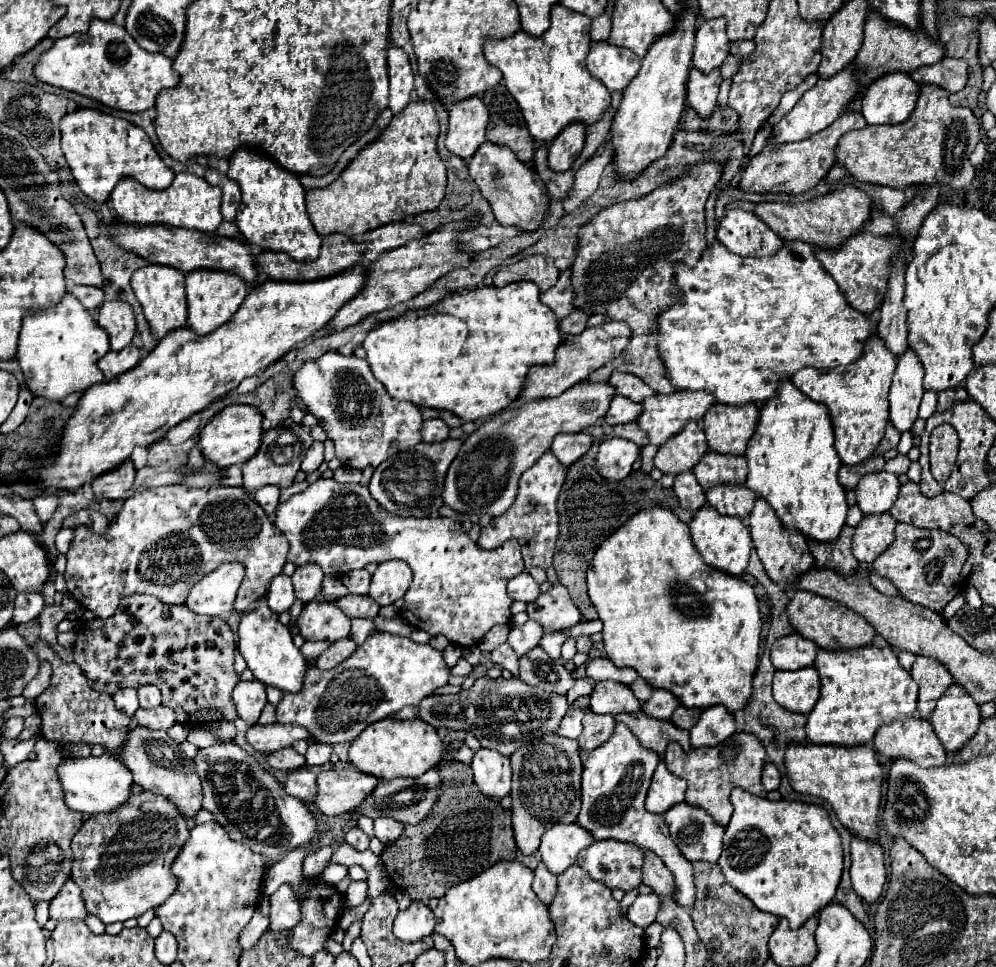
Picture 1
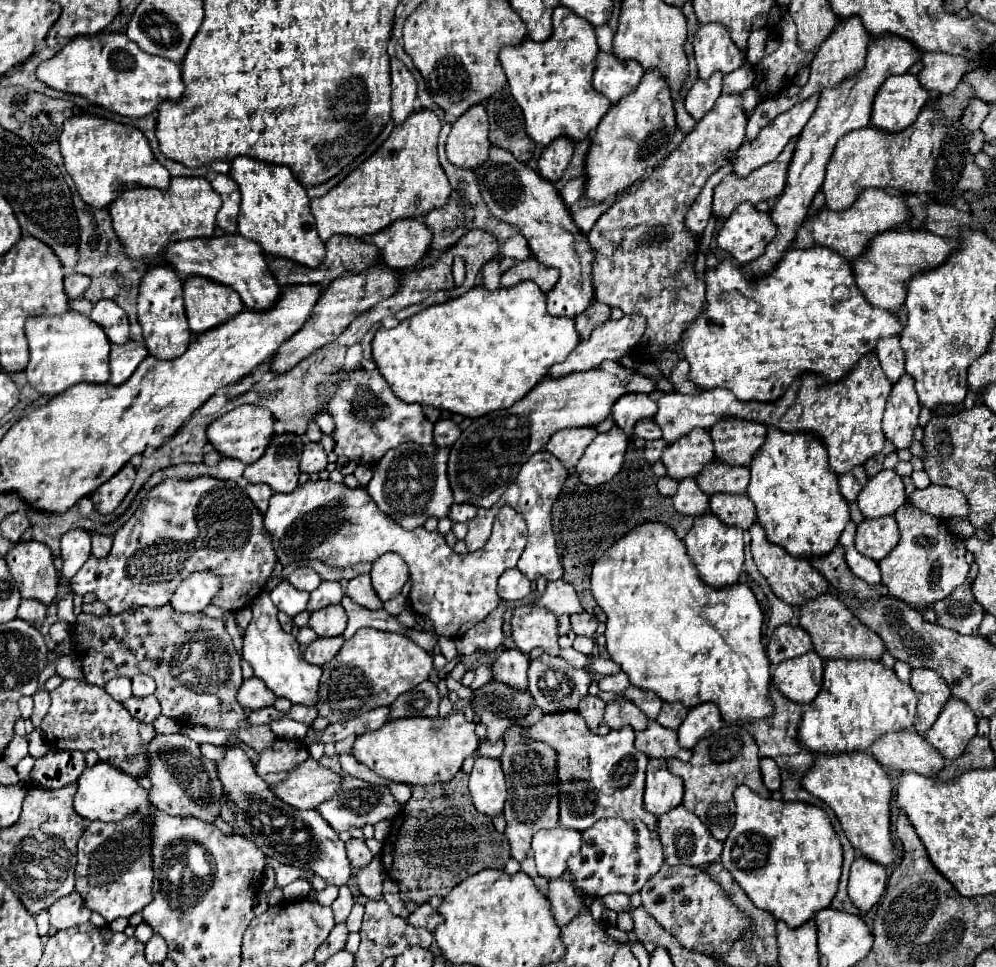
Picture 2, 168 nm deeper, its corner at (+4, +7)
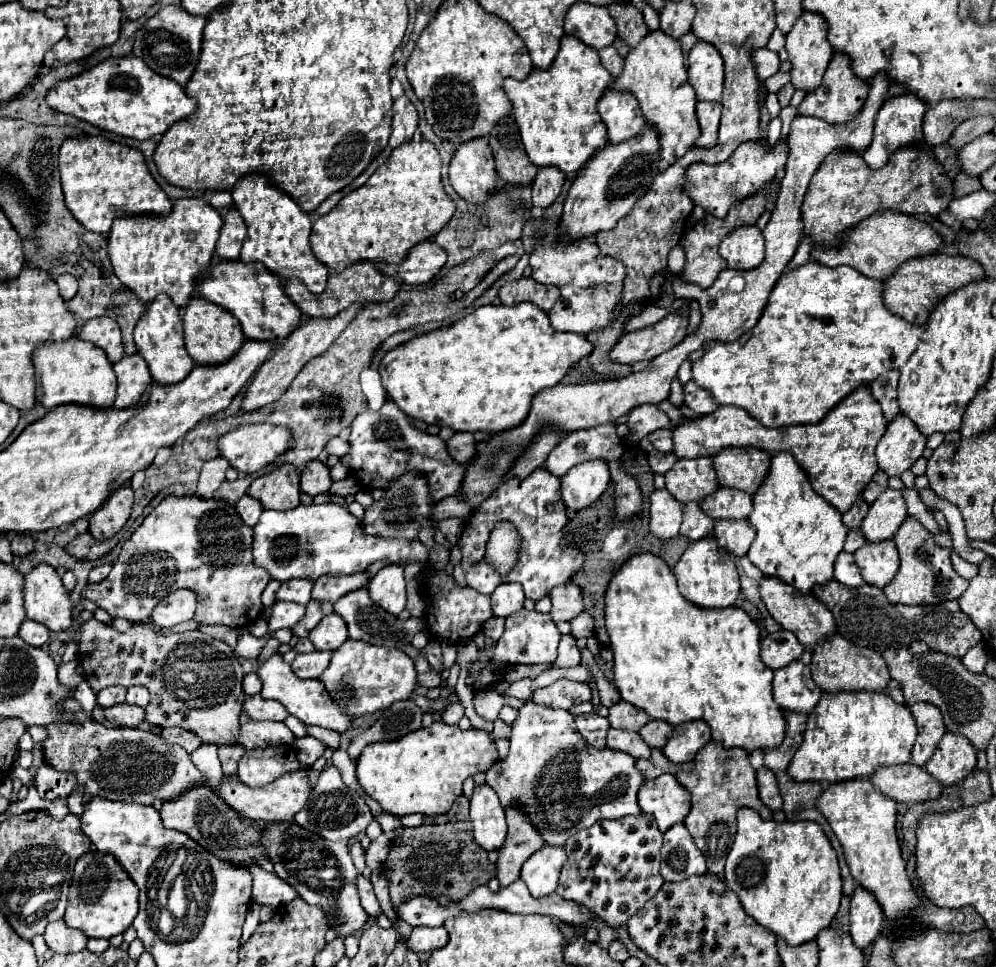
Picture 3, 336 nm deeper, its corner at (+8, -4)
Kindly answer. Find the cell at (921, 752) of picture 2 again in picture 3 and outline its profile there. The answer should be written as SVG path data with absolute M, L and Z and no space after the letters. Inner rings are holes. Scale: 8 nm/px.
M914 762L876 768L870 782L876 786L876 790L896 802L914 804L940 796L940 782L932 778L926 768Z

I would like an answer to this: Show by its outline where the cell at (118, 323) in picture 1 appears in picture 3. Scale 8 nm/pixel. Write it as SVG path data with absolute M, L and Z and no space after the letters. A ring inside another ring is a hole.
M108 316L90 318L78 336L96 344L98 348L102 348L110 362L118 362L124 356L120 326L116 324L116 320L112 320Z

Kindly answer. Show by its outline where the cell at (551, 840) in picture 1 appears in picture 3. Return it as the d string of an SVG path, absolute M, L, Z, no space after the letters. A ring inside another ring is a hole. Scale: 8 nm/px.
M544 846L534 852L522 866L520 878L526 882L534 898L548 896L556 890L560 870L566 864L566 850L560 846Z

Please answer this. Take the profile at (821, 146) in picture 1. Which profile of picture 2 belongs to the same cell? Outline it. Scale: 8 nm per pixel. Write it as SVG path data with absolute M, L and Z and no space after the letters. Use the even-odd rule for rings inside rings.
M792 139L792 141L784 147L784 151L778 155L776 161L772 161L772 163L768 163L768 165L762 165L760 169L752 171L752 173L750 173L748 177L744 177L744 179L736 177L736 175L732 175L732 173L730 173L728 177L724 177L724 179L720 181L720 185L714 189L712 215L714 215L718 221L724 221L724 217L730 215L732 209L734 209L736 205L740 205L742 201L750 201L752 205L758 205L760 201L768 201L768 199L772 199L772 197L782 195L784 185L786 185L786 169L788 169L788 165L790 165L790 161L792 161L794 147L796 147L796 139Z

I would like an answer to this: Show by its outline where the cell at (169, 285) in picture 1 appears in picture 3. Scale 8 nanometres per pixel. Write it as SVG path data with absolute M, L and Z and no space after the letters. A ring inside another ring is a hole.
M160 294L156 300L152 300L146 306L146 312L138 320L134 328L134 342L140 352L140 356L146 360L152 380L158 384L176 384L184 380L186 374L190 374L194 360L188 356L184 348L184 338L182 338L182 318L180 318L180 308L166 296Z

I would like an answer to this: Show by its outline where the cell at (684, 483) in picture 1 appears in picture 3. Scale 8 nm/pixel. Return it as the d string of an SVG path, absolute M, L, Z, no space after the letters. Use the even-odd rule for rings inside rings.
M686 502L684 504L684 520L680 526L680 534L690 540L700 540L708 534L712 534L714 520L704 514L698 502Z

